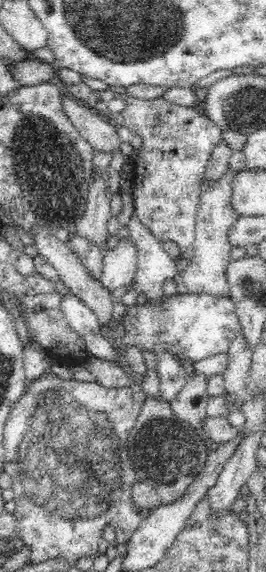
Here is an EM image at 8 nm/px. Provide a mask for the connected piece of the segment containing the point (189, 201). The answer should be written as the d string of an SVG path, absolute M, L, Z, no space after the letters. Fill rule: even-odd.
M104 90L93 91L82 105L108 117L108 120L116 126L129 128L142 138L142 146L138 158L134 161L132 171L133 213L162 243L168 241L176 243L180 247L179 261L187 262L192 258L194 243L196 243L195 224L199 205L199 182L205 173L205 166L210 160L212 151L219 144L220 138L223 138L223 130L210 122L198 107L179 106L164 98L136 99L127 93L116 95L109 90ZM111 99L122 99L126 102L126 108L118 114L109 113L107 103Z

